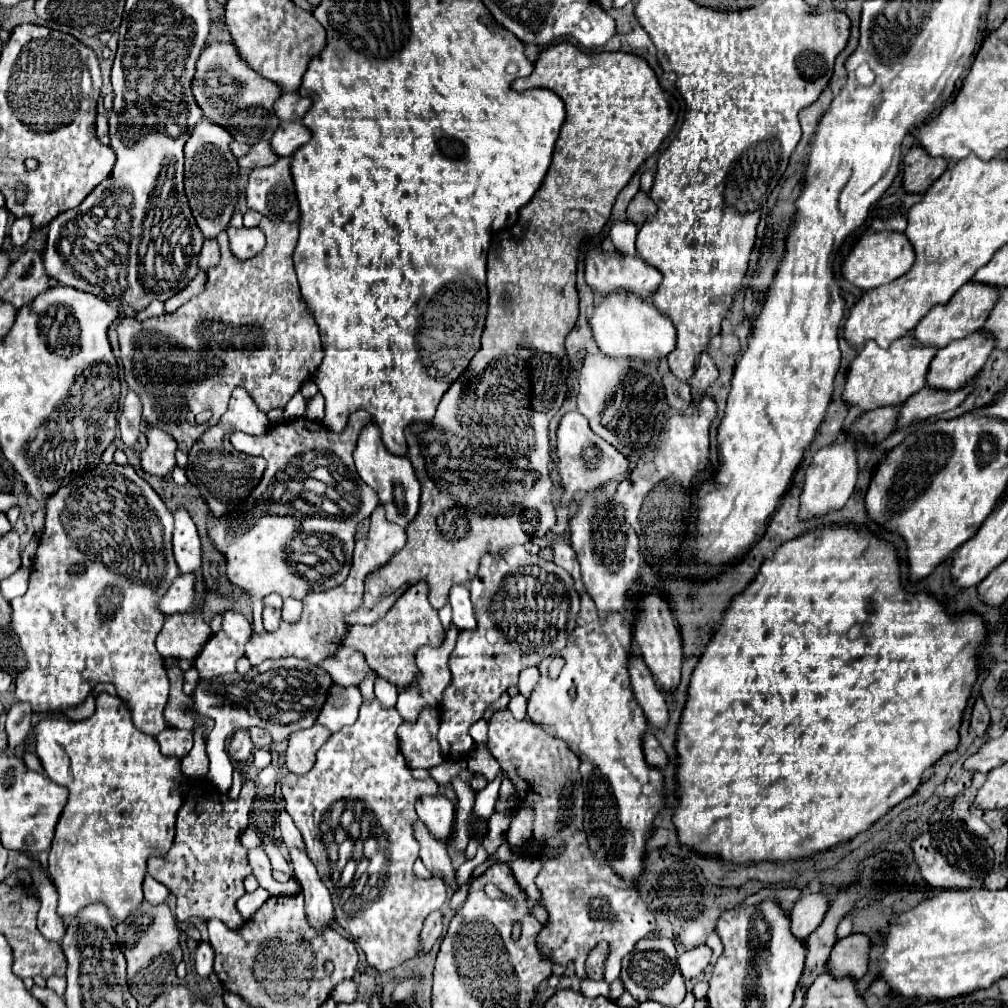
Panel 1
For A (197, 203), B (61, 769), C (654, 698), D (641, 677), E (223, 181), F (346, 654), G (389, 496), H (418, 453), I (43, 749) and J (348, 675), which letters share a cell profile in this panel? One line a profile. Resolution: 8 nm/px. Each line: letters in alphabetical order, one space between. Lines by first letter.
A E
B I
C D
F J
G
H

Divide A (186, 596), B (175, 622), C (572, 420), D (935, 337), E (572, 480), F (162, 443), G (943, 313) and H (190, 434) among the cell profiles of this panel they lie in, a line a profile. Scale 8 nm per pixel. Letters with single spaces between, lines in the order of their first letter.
A
B
C E
D G
F
H

